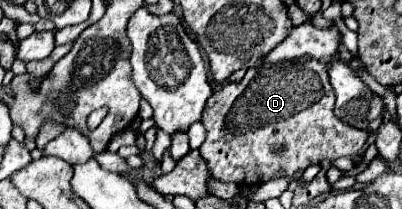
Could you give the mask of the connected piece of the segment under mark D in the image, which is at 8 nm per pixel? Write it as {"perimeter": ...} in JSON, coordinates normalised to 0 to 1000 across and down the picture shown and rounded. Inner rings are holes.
{"perimeter":[[[771,282],[761,301],[736,301],[736,292],[711,292],[711,301],[647,301],[647,311],[622,321],[612,340],[612,359],[592,397],[562,397],[552,426],[542,426],[542,435],[532,435],[522,455],[522,474],[512,493],[512,522],[507,522],[507,550],[502,550],[502,589],[507,589],[517,646],[512,646],[507,694],[498,703],[498,732],[502,732],[502,751],[512,770],[512,799],[517,799],[517,818],[522,818],[522,837],[532,856],[542,856],[542,866],[577,866],[577,876],[592,876],[592,885],[647,885],[647,876],[662,876],[672,847],[687,847],[697,809],[701,809],[706,837],[731,837],[741,809],[761,809],[761,799],[771,799],[781,780],[796,780],[806,761],[846,761],[846,751],[861,751],[861,742],[886,751],[900,722],[900,703],[905,703],[905,684],[915,665],[915,636],[900,627],[900,617],[886,617],[886,608],[871,608],[871,598],[851,589],[826,541],[826,522],[831,522],[831,435],[821,416],[821,388],[816,388],[811,311],[806,301],[796,301],[786,282]],[[701,694],[711,694],[706,732],[687,732],[682,703],[701,703]]]}

